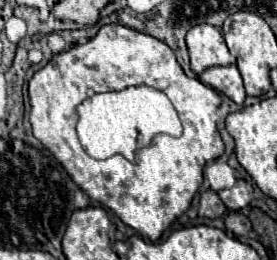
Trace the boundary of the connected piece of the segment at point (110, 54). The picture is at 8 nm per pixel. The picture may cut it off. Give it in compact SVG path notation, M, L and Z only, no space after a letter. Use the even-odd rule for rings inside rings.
M122 24L102 26L86 44L76 44L56 54L52 62L34 72L28 82L28 92L34 136L92 200L108 206L124 224L148 236L152 242L190 208L194 194L202 186L204 166L224 154L224 142L216 128L216 110L222 102L220 94L204 86L198 78L188 78L164 42ZM142 84L170 98L182 120L182 136L156 138L150 148L138 150L136 162L128 162L118 154L106 160L90 158L78 142L76 106L90 98L90 94Z

